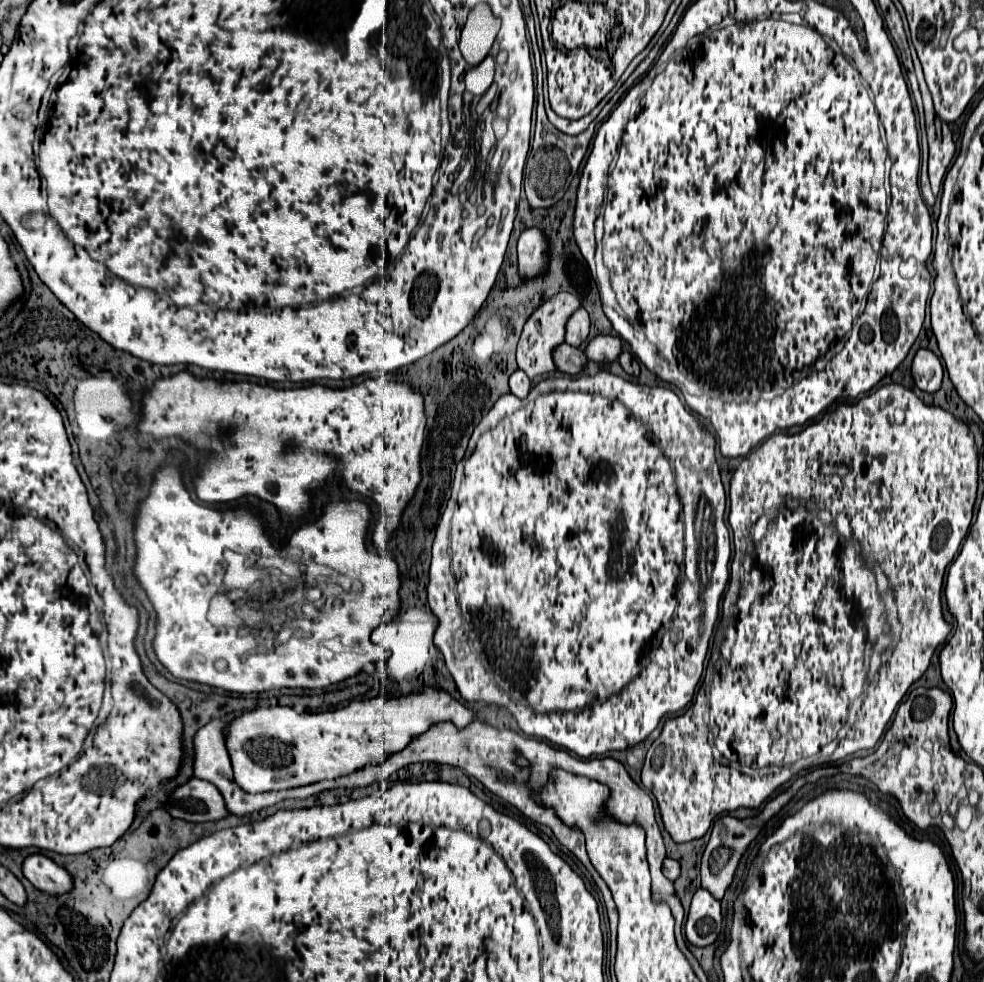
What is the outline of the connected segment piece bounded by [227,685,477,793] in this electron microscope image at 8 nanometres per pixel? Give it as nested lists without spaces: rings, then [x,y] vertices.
[[[423,685],[419,691],[409,695],[351,701],[341,709],[333,709],[325,713],[297,713],[291,707],[279,707],[279,705],[255,709],[241,715],[229,725],[227,749],[233,761],[235,783],[245,793],[265,793],[265,791],[281,791],[281,789],[311,785],[325,779],[337,779],[337,777],[355,773],[367,765],[385,763],[391,757],[391,753],[399,753],[411,743],[411,739],[425,733],[429,727],[437,723],[449,721],[457,729],[465,729],[475,719],[477,719],[475,711],[469,707],[463,707],[447,691],[439,687]]]

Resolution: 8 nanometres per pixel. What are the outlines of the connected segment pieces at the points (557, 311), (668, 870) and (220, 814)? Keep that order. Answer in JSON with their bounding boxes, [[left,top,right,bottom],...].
[[517,293,581,379],[663,857,681,881],[167,779,229,823]]

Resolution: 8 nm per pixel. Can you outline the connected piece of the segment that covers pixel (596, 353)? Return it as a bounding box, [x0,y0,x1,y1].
[585,335,623,363]

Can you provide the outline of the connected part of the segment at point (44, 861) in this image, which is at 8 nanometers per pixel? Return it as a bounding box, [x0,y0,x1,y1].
[23,853,73,895]

